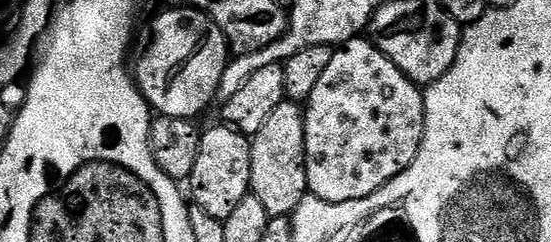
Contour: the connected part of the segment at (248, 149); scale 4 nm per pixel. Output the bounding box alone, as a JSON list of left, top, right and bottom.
[190,125,252,220]

